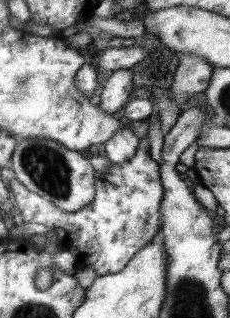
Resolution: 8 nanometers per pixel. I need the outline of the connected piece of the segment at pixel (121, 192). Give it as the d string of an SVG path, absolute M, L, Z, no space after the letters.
M149 137L140 138L139 146L133 158L121 164L109 163L107 168L96 171L95 194L93 200L81 207L77 212L53 212L53 232L57 236L60 249L71 252L77 259L79 267L91 266L98 276L105 274L116 274L125 269L131 258L149 246L155 240L157 234L161 232L162 216L160 204L163 198L163 185L161 182L159 163L149 155Z

